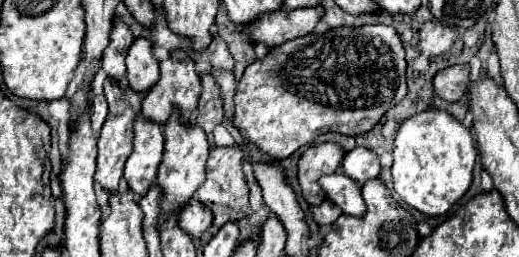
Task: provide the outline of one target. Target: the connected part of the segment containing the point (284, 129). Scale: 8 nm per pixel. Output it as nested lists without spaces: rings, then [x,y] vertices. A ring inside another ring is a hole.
[[[383,24],[359,26],[359,28],[335,28],[335,30],[315,30],[307,36],[295,38],[281,46],[269,50],[263,60],[249,64],[239,80],[235,92],[235,116],[233,124],[239,134],[255,144],[263,154],[273,160],[283,160],[291,156],[301,146],[313,142],[319,134],[341,132],[357,136],[369,132],[379,118],[405,98],[405,50],[401,38],[393,26],[385,30]]]

